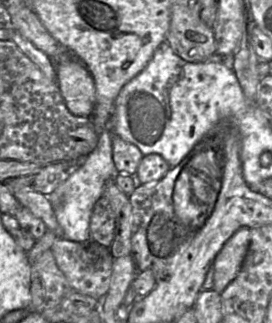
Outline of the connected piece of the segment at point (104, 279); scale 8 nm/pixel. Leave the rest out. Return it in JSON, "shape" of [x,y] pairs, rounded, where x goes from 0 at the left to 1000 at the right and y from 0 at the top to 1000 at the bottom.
{"shape":[[[213,731],[188,774],[213,830],[239,851],[265,898],[360,929],[386,920],[404,892],[419,808],[404,765],[386,765],[346,743],[272,749]]]}

